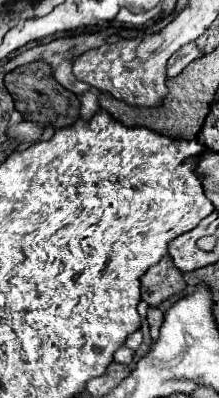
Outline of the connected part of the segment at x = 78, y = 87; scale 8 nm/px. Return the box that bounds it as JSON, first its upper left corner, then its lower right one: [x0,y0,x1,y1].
[55,59,89,95]

